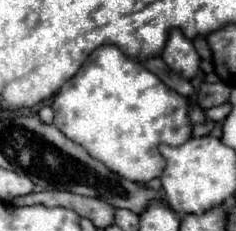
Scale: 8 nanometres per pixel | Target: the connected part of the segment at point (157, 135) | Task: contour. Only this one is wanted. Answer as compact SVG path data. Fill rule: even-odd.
M105 44L95 48L79 72L59 88L53 100L53 124L69 140L83 144L83 148L87 148L95 160L103 160L111 172L119 172L119 176L127 176L131 182L149 182L159 178L165 170L165 160L159 154L159 144L185 144L191 138L193 124L189 122L189 108L189 98L165 86L157 74L143 68L137 60L125 56L115 44Z

